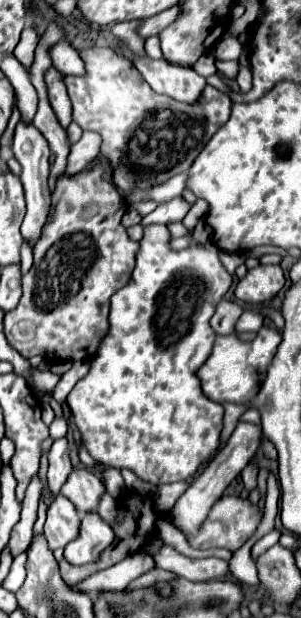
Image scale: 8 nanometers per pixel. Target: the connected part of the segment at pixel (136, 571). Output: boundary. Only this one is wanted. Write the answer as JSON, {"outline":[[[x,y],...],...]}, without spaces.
{"outline":[[[139,551],[139,553],[125,557],[117,565],[103,569],[103,571],[97,571],[97,573],[89,575],[85,581],[70,587],[77,591],[83,591],[83,593],[89,593],[89,595],[97,593],[99,587],[111,587],[111,591],[123,591],[133,579],[151,571],[153,567],[155,567],[153,559]]]}

